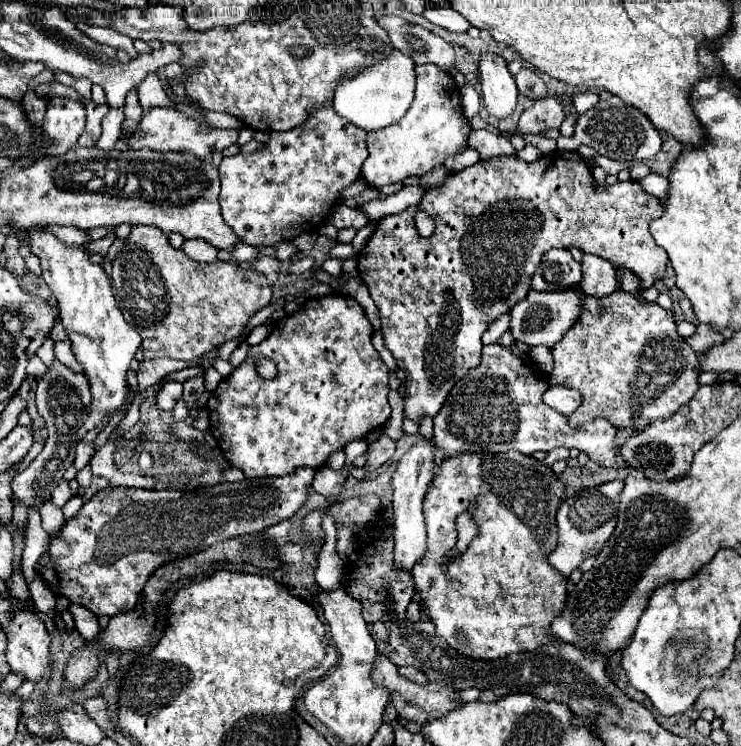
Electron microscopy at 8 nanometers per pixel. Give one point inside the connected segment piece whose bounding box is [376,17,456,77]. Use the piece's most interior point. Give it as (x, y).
(425, 47)

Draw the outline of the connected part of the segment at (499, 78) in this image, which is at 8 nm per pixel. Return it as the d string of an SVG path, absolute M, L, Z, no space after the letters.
M484 53L478 61L478 73L488 113L496 119L508 117L516 107L518 89L512 79L512 73L506 67L506 61L500 55Z

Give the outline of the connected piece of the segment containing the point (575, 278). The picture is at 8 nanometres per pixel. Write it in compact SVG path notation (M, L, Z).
M550 249L546 257L542 257L534 277L532 289L536 291L558 291L570 289L578 285L582 279L580 263L574 261L568 249Z

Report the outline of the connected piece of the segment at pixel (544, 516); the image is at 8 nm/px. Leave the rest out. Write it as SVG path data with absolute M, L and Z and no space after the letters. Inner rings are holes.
M518 451L502 455L488 453L486 457L478 453L464 453L448 457L438 469L424 501L428 551L414 567L412 577L420 603L436 625L436 633L460 655L496 661L510 653L534 651L552 643L554 637L550 635L550 625L564 611L568 599L568 579L548 563L548 555L556 547L556 511L562 495L562 481L550 471L550 467ZM466 509L474 509L480 533L462 557L456 557L446 569L442 569L442 557L456 541L456 517Z

